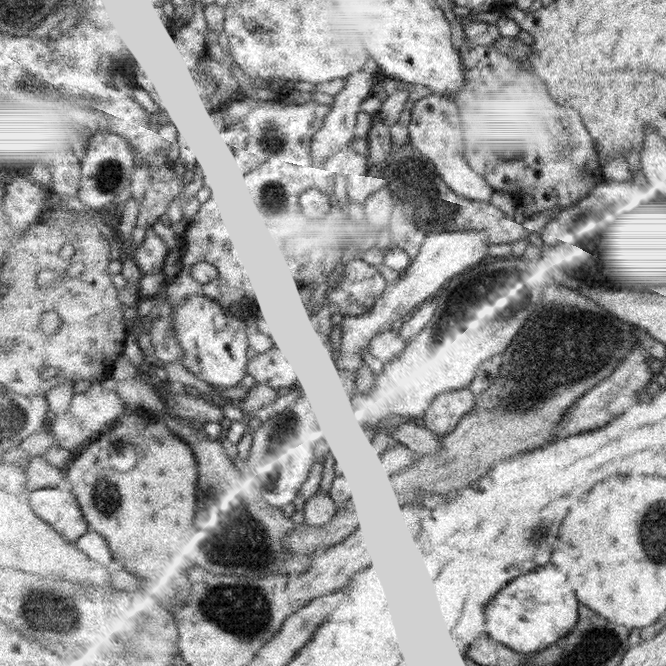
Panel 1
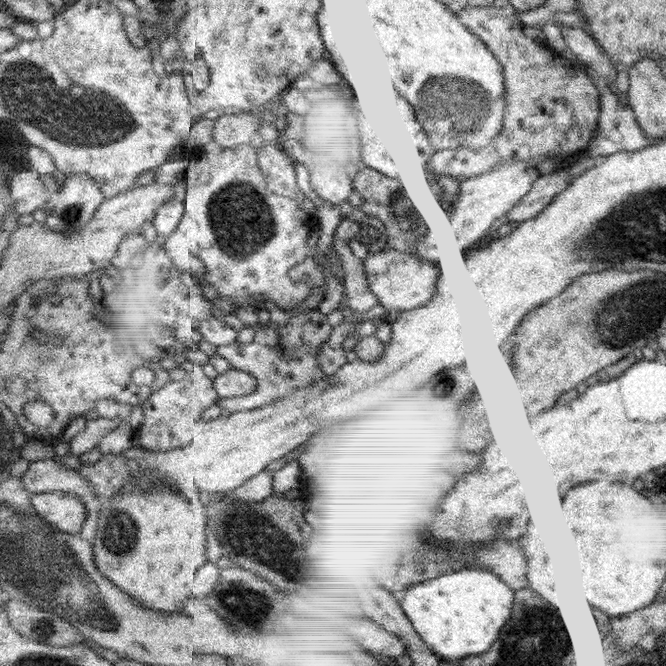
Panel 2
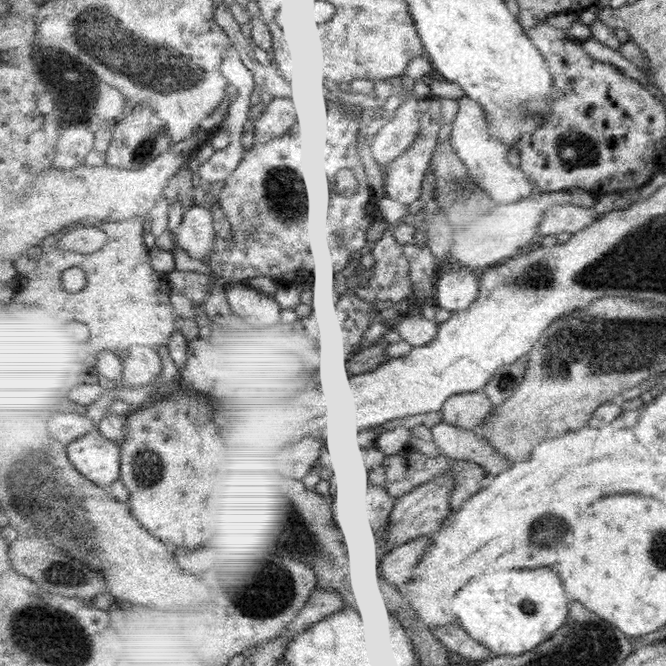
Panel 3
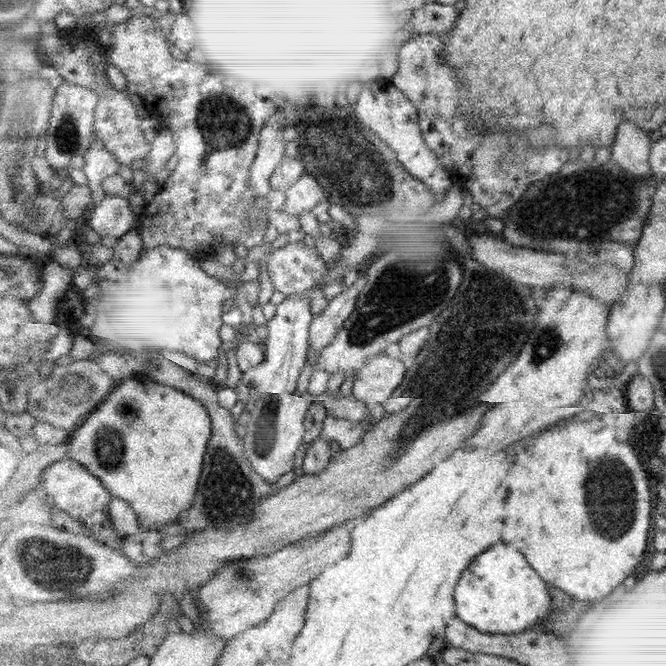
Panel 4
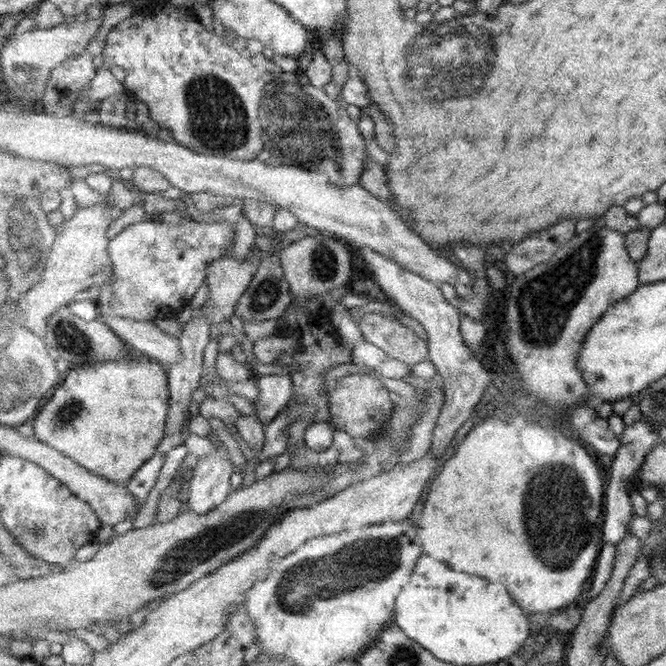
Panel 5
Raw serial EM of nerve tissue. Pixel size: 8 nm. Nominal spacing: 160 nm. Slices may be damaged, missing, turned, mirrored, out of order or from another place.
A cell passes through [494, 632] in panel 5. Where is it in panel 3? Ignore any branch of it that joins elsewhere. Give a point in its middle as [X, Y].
[510, 614]

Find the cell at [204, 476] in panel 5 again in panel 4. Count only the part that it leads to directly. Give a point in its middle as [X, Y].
[277, 426]

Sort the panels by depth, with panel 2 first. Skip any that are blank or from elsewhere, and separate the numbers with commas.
2, 3, 1, 4, 5

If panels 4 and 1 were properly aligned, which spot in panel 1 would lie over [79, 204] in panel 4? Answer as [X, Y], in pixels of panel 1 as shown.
[115, 232]

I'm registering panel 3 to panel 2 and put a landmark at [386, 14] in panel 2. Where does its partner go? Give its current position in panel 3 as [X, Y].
[457, 18]

